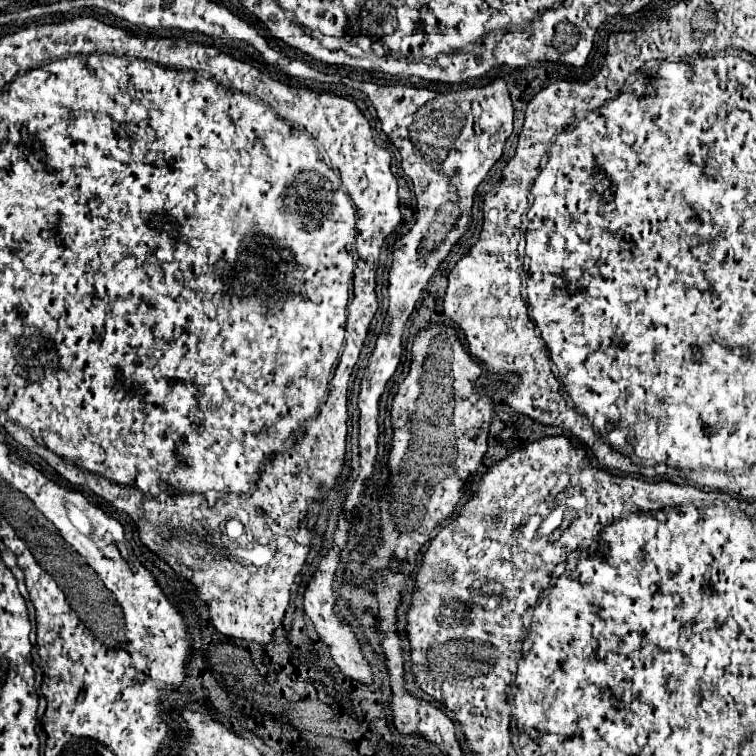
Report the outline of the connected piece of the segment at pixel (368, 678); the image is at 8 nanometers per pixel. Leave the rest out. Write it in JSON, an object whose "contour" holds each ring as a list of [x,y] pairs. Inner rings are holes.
{"contour":[[[344,517],[341,518],[335,532],[335,539],[333,539],[333,547],[321,559],[321,563],[319,563],[319,567],[317,567],[311,583],[305,589],[305,613],[313,621],[313,627],[315,627],[315,633],[319,635],[319,639],[329,647],[331,659],[337,663],[337,667],[347,677],[351,677],[351,679],[355,679],[359,683],[367,683],[369,685],[373,681],[373,667],[365,659],[363,649],[361,649],[361,641],[353,633],[353,627],[347,623],[345,617],[341,617],[335,611],[335,607],[337,607],[337,595],[335,595],[335,581],[333,581],[333,577],[335,577],[339,561],[341,561],[341,551],[347,547],[347,541],[349,541],[350,537],[349,529],[349,522]]]}

